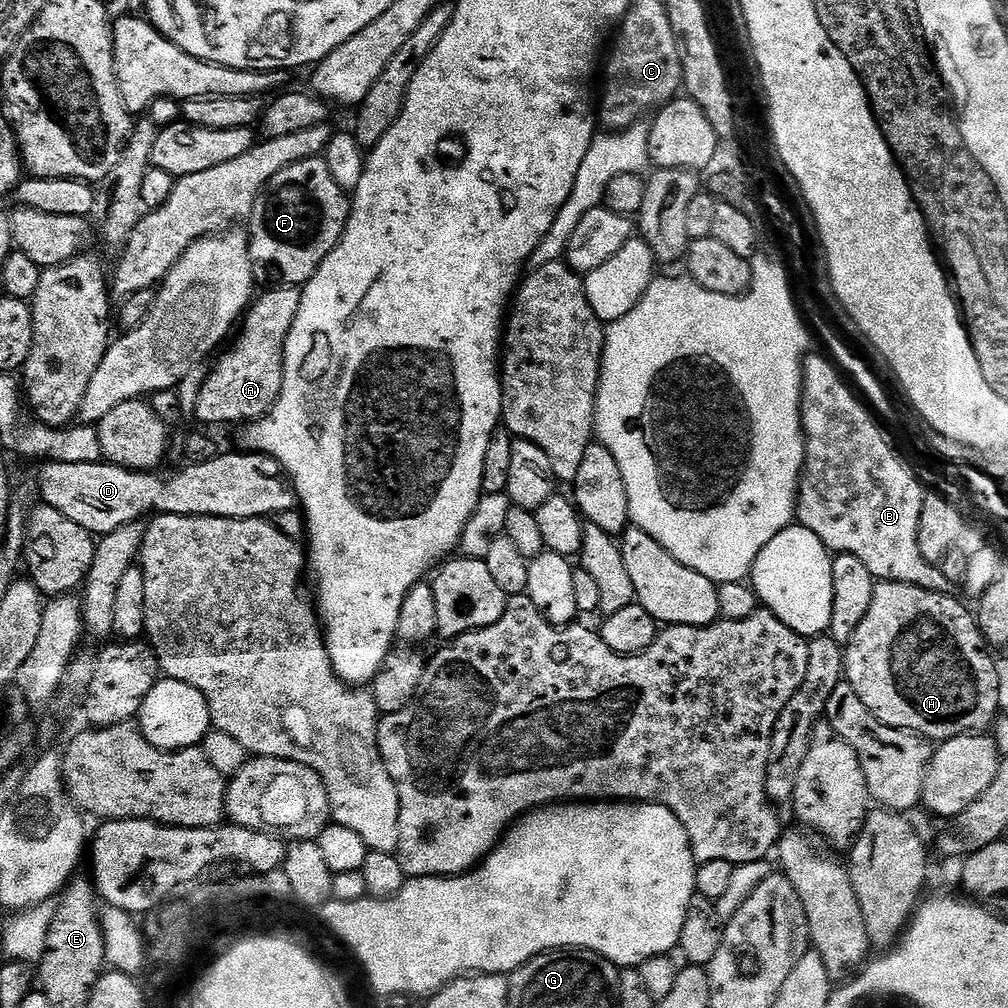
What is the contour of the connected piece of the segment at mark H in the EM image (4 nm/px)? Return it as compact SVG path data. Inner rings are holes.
M897 580L877 583L866 618L862 618L858 630L854 630L854 638L844 648L846 683L854 686L858 698L862 698L862 706L878 722L915 732L932 742L987 733L1000 710L996 660L987 652L977 617L968 613L966 605L940 591Z

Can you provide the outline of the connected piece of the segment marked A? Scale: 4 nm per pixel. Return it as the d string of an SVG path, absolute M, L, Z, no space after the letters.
M272 286L253 299L235 333L236 341L234 336L231 343L219 353L220 361L211 365L204 379L198 394L195 419L200 419L204 424L240 426L268 415L282 390L286 338L290 334L290 326L294 326L298 318L300 293L301 289L296 286Z

